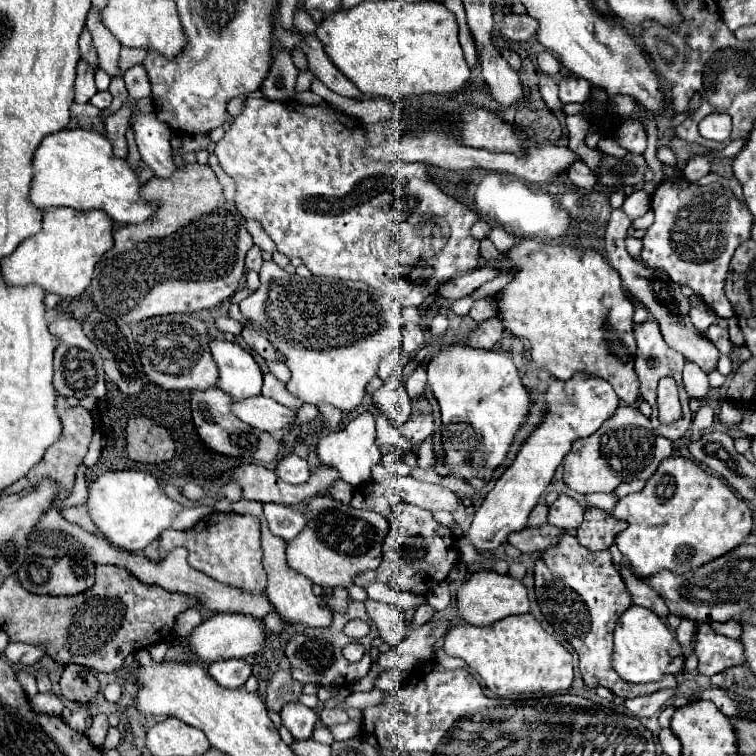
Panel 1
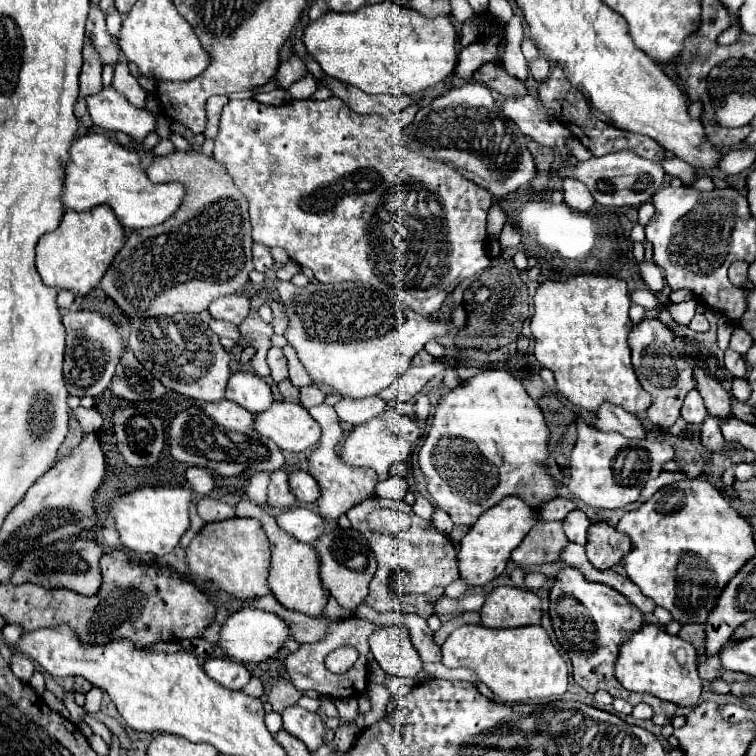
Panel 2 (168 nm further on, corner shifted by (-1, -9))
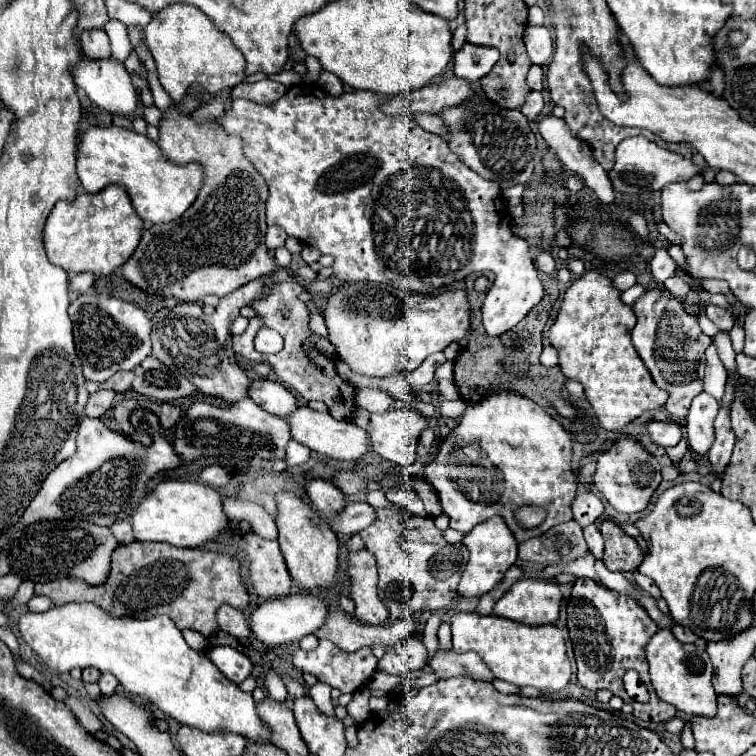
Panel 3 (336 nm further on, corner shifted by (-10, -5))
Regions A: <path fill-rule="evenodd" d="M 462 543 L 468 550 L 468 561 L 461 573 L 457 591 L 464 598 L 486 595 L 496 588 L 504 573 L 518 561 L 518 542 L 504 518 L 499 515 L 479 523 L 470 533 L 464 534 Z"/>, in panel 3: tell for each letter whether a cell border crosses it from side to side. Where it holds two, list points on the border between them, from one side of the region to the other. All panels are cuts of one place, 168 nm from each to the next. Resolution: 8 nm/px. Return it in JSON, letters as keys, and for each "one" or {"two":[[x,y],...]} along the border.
{"A":"one"}

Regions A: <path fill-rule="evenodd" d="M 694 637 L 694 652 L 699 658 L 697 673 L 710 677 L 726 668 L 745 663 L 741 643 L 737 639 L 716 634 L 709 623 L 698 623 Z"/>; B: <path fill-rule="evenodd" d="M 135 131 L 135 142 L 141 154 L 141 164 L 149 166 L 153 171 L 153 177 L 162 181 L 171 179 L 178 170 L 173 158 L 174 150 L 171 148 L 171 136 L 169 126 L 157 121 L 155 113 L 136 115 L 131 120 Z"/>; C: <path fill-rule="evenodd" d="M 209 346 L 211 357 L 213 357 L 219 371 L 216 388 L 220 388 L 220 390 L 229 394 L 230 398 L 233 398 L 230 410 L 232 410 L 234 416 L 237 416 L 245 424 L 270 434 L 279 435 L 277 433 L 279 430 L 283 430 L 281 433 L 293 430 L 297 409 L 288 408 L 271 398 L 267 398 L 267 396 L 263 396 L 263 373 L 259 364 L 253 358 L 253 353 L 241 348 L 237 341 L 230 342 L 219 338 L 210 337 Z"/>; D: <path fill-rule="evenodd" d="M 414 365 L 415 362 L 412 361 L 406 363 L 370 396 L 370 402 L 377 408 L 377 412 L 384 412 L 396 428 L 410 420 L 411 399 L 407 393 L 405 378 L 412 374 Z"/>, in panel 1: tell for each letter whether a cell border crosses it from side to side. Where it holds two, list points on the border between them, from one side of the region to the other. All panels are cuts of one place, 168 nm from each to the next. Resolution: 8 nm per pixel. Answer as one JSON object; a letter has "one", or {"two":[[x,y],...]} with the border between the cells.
{"A":"one","B":"one","C":{"two":[[262,393],[247,397],[233,401]]},"D":"one"}

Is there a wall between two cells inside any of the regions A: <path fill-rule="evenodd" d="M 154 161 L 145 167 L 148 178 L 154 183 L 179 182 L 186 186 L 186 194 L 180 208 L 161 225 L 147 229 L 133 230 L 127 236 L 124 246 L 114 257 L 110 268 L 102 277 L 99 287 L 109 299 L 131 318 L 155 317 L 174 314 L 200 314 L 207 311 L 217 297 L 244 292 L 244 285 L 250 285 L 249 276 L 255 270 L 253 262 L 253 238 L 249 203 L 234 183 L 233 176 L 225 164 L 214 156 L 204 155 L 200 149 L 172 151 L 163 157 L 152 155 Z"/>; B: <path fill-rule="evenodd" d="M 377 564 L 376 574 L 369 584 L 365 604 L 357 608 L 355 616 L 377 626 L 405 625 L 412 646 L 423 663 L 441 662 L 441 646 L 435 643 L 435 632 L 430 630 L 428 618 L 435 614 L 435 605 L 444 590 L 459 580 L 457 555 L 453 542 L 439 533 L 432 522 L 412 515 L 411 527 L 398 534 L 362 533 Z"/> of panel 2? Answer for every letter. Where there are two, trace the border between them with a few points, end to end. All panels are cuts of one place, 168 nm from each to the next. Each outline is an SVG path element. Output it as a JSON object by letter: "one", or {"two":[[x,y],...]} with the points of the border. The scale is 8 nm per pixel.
{"A":"one","B":{"two":[[365,604],[377,612],[414,612],[427,619]]}}

